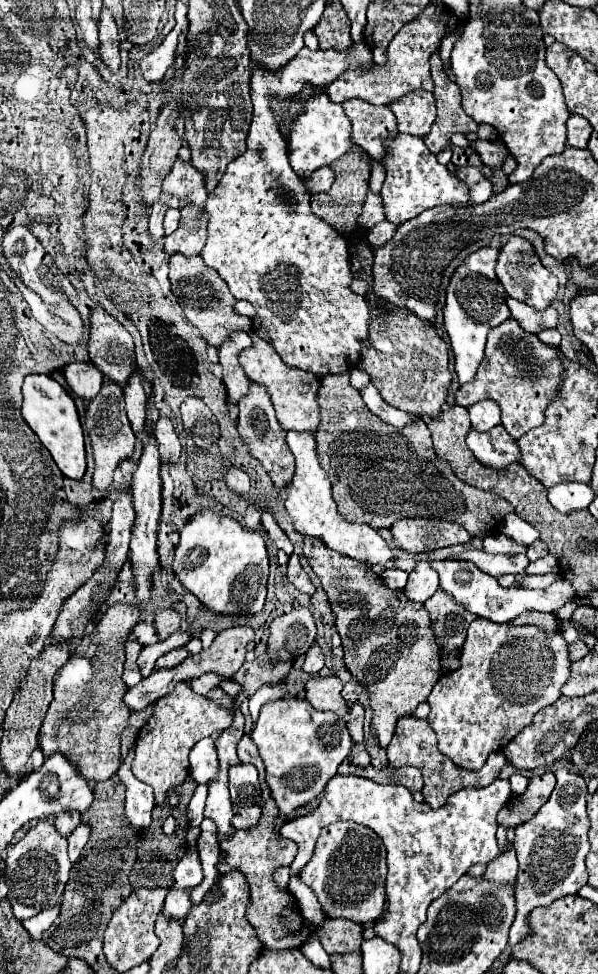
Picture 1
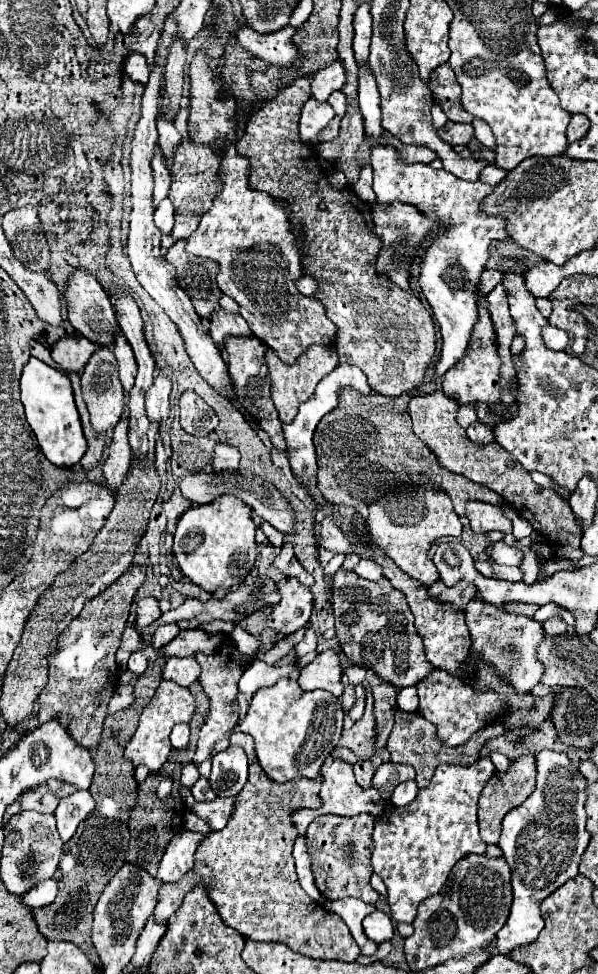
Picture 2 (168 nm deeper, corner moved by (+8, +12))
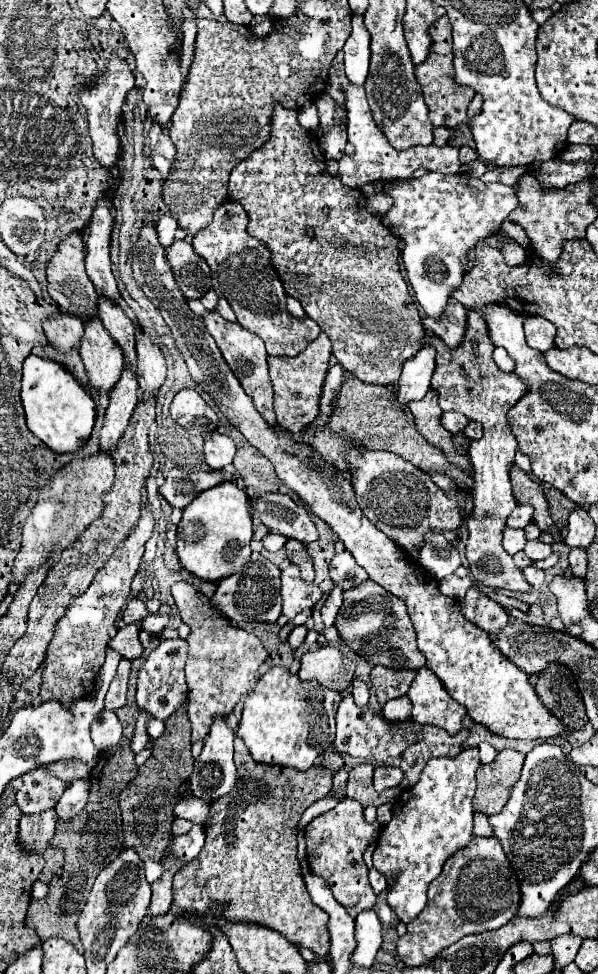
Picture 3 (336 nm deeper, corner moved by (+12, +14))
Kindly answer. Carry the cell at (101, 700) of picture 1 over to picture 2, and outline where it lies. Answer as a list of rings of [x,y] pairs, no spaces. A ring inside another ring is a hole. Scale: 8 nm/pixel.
[[[133,564],[131,570],[127,570],[121,578],[117,578],[111,586],[107,586],[99,596],[89,598],[89,602],[85,602],[81,614],[59,636],[57,650],[49,656],[49,680],[39,694],[39,714],[37,714],[37,718],[39,718],[39,722],[47,722],[51,718],[57,718],[69,730],[71,738],[85,748],[95,748],[99,744],[101,730],[103,730],[103,720],[107,716],[107,704],[109,704],[109,698],[113,696],[113,692],[117,688],[119,670],[117,670],[117,662],[115,662],[115,652],[119,648],[121,632],[127,624],[127,616],[129,616],[133,596],[143,582],[145,582],[145,566],[143,564]]]

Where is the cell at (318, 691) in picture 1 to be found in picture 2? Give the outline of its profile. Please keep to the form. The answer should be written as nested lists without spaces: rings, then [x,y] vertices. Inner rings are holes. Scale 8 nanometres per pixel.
[[[325,650],[317,654],[317,658],[301,670],[299,686],[303,690],[321,688],[331,692],[333,696],[341,696],[343,694],[341,674],[343,674],[343,668],[341,668],[339,656],[333,650]]]

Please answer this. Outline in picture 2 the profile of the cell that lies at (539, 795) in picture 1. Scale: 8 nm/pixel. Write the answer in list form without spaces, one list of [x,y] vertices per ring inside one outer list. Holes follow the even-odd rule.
[[[525,754],[525,756],[519,756],[517,760],[513,760],[509,764],[509,768],[505,772],[495,772],[481,796],[479,796],[479,808],[477,808],[477,816],[479,816],[479,830],[481,830],[481,838],[487,842],[487,844],[497,844],[499,840],[499,834],[501,834],[501,820],[503,816],[511,810],[511,808],[517,808],[519,804],[525,802],[525,798],[535,790],[535,758],[533,754]]]

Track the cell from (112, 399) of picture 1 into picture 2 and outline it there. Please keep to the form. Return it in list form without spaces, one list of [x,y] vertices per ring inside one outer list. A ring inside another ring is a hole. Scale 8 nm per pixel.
[[[97,346],[93,356],[89,358],[89,364],[81,372],[81,388],[83,388],[83,398],[85,398],[89,414],[91,414],[93,430],[95,432],[111,432],[113,426],[119,422],[119,418],[123,414],[123,408],[125,408],[125,390],[123,390],[123,386],[119,382],[115,354],[109,348]]]

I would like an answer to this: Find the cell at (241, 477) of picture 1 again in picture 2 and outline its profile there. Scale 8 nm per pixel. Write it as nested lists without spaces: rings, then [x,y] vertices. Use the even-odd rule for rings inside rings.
[[[217,444],[213,452],[213,468],[219,470],[235,470],[239,464],[239,450],[229,444]]]

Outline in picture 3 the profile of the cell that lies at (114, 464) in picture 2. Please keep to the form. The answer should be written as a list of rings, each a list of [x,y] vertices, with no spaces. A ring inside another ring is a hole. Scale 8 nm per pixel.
[[[125,366],[121,380],[109,394],[109,408],[105,412],[105,422],[101,428],[101,452],[111,454],[117,448],[119,438],[123,436],[137,406],[137,386],[139,384],[135,380],[135,374]]]

